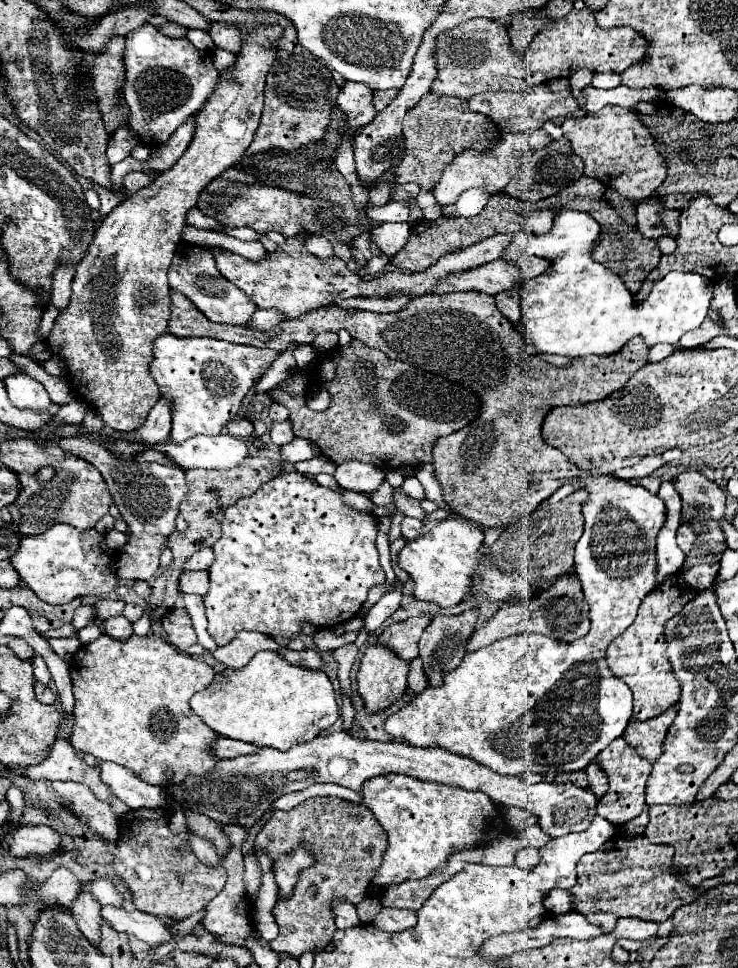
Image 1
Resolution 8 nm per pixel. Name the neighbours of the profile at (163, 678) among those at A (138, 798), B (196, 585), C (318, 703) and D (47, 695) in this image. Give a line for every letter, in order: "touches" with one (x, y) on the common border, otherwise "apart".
A: touches (129, 770)
B: apart
C: touches (196, 714)
D: apart

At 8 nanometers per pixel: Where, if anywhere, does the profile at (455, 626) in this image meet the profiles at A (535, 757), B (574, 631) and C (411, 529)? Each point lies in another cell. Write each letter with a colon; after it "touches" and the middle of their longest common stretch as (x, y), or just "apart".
A: touches (449, 670)
B: touches (467, 642)
C: apart

